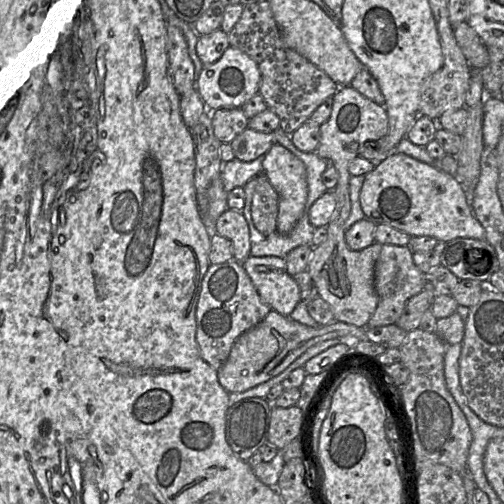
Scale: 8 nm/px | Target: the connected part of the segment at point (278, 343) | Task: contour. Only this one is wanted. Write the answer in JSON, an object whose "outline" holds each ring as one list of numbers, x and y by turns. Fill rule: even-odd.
{"outline":[[270,310,260,323,236,339,228,358,217,370,218,381,228,393,243,392,279,375,315,344,330,339,352,342,363,338,366,338,365,328,352,324,334,321,327,325,310,327,275,310]]}

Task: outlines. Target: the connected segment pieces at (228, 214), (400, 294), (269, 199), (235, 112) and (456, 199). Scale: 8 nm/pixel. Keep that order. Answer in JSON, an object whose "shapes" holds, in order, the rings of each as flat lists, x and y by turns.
{"shapes":[[[227,209,216,221,215,230,230,241,233,259,242,264,251,256,250,231,241,211]],[[384,244,374,267,374,287,378,303,366,328,395,324,407,301,425,287,424,275,413,261,413,251,410,246]],[[264,173,254,178,257,184,251,204,252,221,260,233,269,235,277,229,279,196]],[[221,108,211,112,212,127,221,143,231,143,247,129,249,119,241,108]],[[398,151,377,163,374,169,364,176,360,204,366,219,375,224,388,224,411,237,431,236,445,243,456,238,486,240,486,231,474,216,460,181,434,164,426,164]]]}

